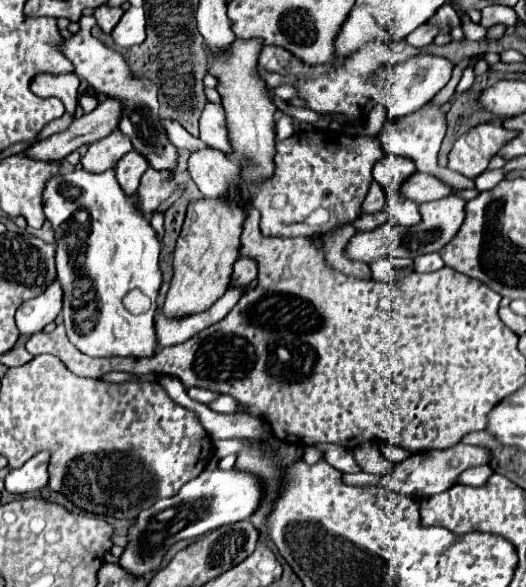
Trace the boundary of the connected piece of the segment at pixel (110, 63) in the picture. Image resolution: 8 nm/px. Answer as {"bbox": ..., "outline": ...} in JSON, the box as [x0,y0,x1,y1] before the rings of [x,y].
{"bbox":[60,16,178,171],"outline":[[[82,16],[79,20],[80,31],[64,39],[64,43],[60,45],[60,51],[64,57],[68,57],[74,67],[76,67],[76,75],[84,81],[88,81],[90,87],[94,87],[98,93],[104,93],[106,97],[118,99],[122,103],[122,115],[118,121],[118,129],[130,137],[134,151],[138,151],[152,169],[156,171],[174,171],[178,165],[178,151],[176,147],[170,143],[166,129],[162,125],[160,113],[158,113],[158,87],[152,79],[148,77],[136,77],[132,73],[132,69],[128,67],[128,63],[124,61],[124,57],[102,45],[98,39],[94,39],[91,34],[91,28],[96,25],[94,16]]]}

